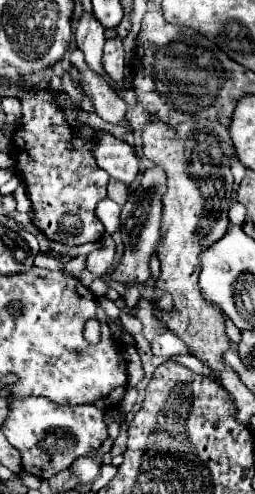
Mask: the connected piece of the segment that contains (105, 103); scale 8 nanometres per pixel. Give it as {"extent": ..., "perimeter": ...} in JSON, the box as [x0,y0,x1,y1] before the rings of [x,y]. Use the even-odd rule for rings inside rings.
{"extent":[71,50,125,126],"perimeter":[[[81,50],[71,52],[71,64],[77,66],[79,72],[81,72],[81,88],[93,100],[95,112],[105,122],[121,126],[125,122],[125,100],[107,84],[105,78],[93,74],[87,68]]]}

